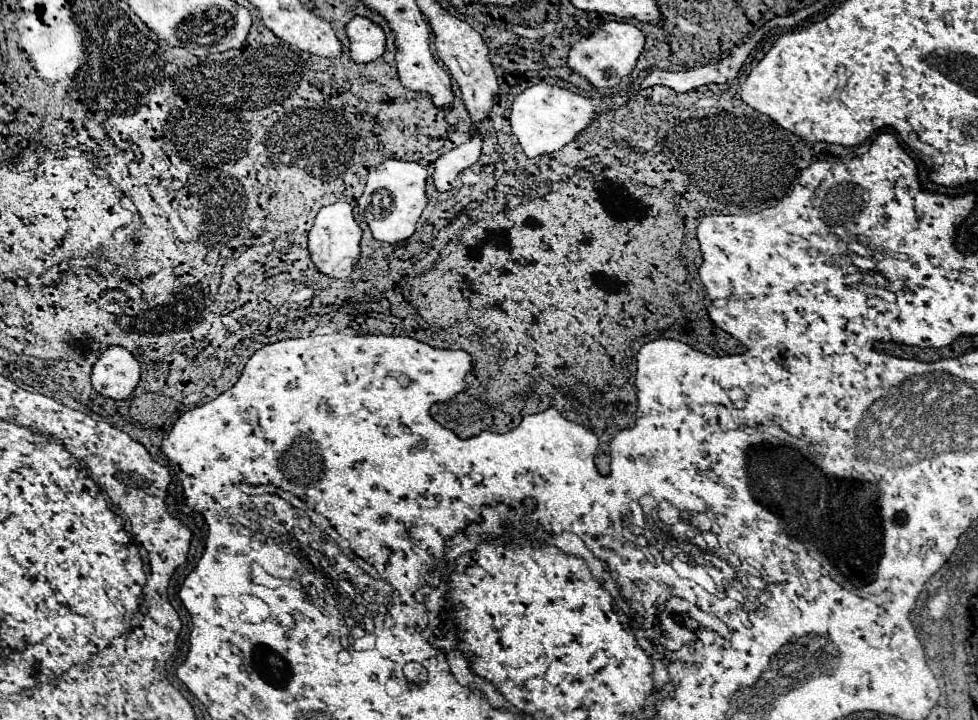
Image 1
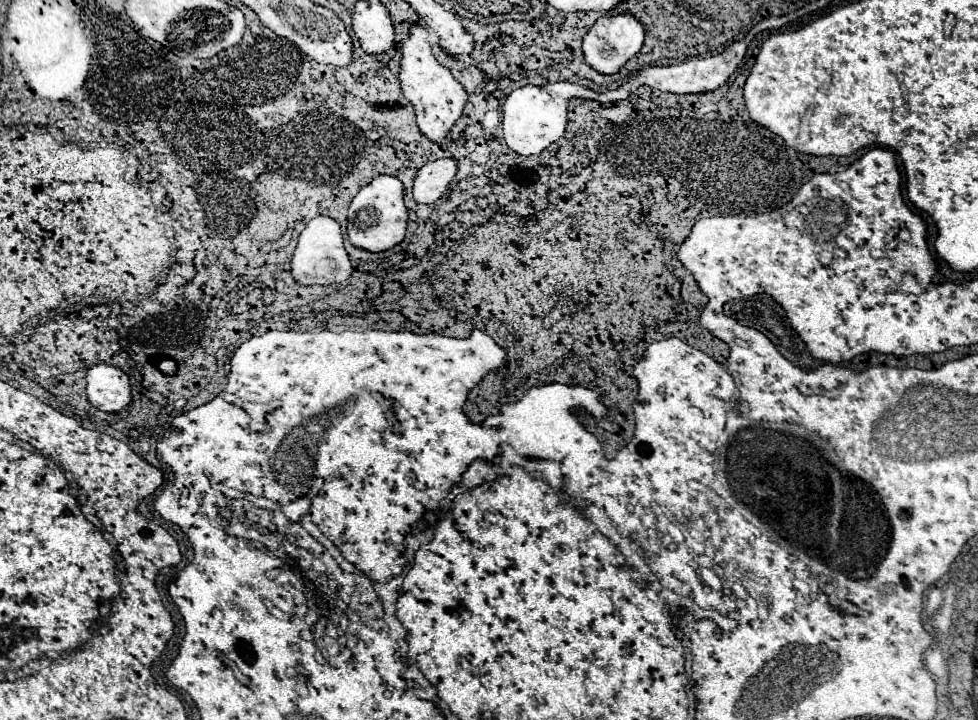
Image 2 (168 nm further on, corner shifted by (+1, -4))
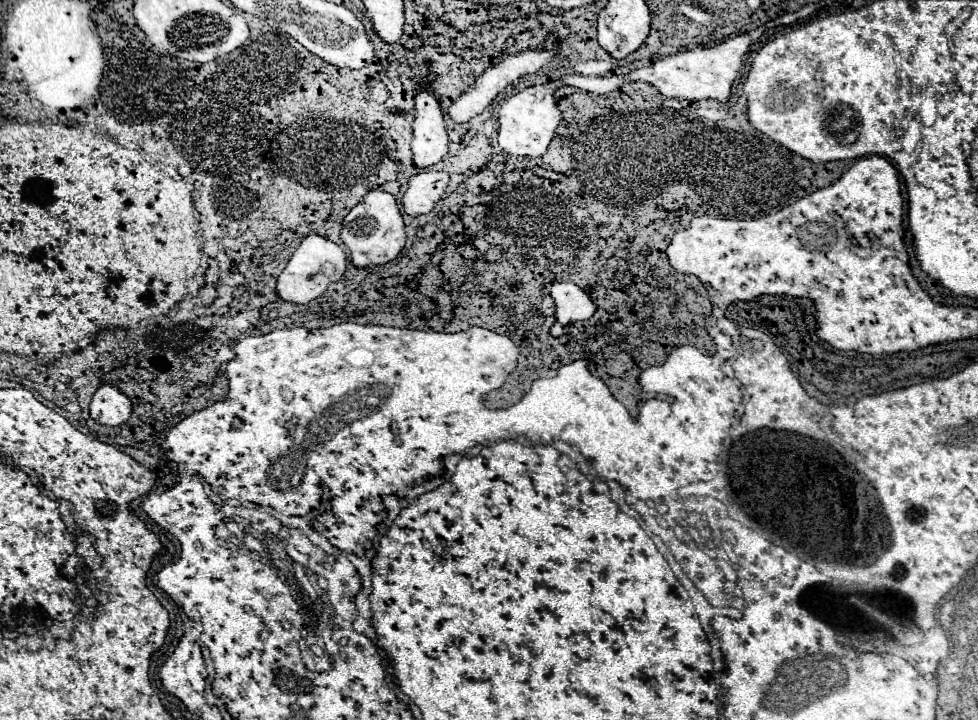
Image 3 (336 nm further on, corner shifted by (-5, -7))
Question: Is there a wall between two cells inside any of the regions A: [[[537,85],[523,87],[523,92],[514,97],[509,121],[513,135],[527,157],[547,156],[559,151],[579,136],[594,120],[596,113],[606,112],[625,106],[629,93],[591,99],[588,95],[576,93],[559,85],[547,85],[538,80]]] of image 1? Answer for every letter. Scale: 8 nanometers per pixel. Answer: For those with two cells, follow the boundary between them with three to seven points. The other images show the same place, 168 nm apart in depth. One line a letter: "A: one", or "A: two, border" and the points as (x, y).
A: one

